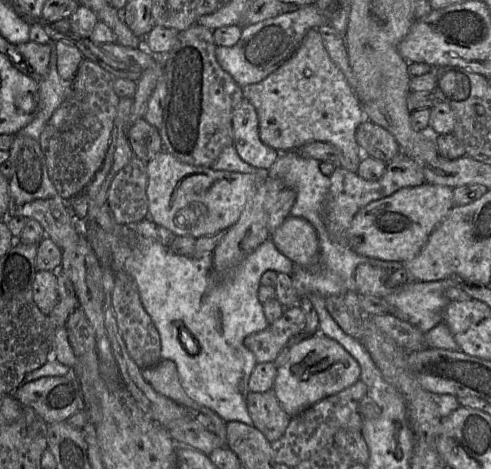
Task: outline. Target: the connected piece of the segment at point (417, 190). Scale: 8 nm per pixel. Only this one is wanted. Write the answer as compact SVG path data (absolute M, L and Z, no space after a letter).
M425 182L416 187L402 188L388 197L369 203L356 213L348 230L348 245L361 256L406 263L419 254L430 234L453 206L453 188Z

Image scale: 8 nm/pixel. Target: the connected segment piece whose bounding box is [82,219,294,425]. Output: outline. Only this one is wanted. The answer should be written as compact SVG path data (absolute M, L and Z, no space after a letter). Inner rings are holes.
M86 219L82 225L84 235L100 264L109 267L115 274L125 272L136 282L142 305L160 335L161 358L175 363L185 393L198 406L213 410L225 422L239 421L252 425L246 399L250 392L248 381L257 362L252 351L244 345L244 339L269 325L264 315L263 304L258 298L262 274L272 270L290 275L294 263L276 248L270 236L234 269L228 280L212 285L212 255L202 258L178 255L156 240L140 234L136 235L136 243L129 245L125 240L101 228L96 221L90 222Z

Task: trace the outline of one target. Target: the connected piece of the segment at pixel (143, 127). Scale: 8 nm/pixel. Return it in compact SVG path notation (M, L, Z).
M141 118L129 126L127 138L133 156L148 163L163 151L159 129Z

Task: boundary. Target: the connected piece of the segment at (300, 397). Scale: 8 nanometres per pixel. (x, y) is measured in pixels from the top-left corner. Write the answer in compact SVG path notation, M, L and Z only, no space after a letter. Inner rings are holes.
M317 333L289 346L288 357L277 368L272 389L284 411L294 417L320 400L351 386L360 379L360 370L358 362L338 342Z

